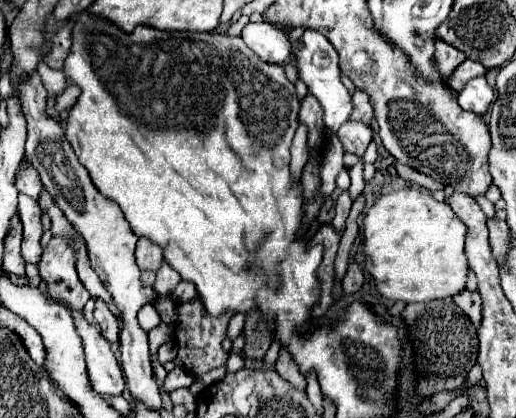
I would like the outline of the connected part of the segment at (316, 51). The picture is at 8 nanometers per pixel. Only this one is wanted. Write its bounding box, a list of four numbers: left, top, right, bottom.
[295,29,353,133]

